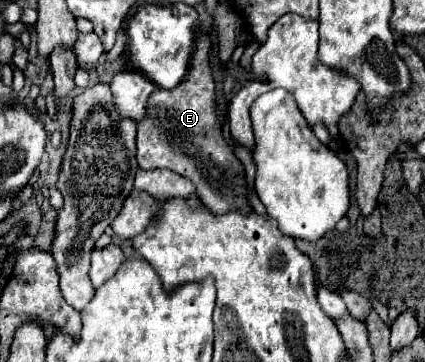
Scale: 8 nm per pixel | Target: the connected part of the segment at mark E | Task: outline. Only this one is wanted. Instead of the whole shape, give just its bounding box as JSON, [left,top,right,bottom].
[137,36,253,214]

